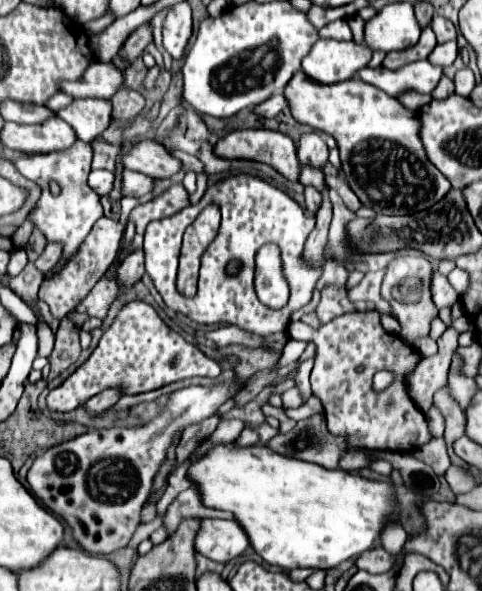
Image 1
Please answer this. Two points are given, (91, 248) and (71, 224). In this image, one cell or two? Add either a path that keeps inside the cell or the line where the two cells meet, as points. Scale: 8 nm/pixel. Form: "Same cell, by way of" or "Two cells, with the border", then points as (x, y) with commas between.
Two cells, with the border (60, 272), (61, 268), (64, 268), (66, 263), (75, 256), (75, 252), (84, 242), (84, 239), (89, 237), (92, 227), (102, 217), (105, 217)

